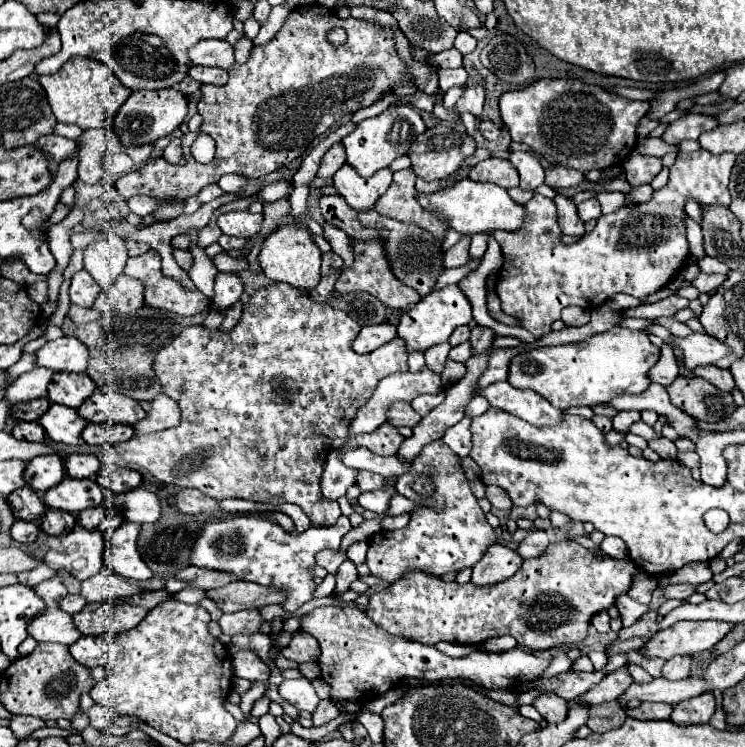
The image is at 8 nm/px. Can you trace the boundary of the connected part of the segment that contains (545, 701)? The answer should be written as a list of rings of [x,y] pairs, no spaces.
[[[539,694],[533,700],[535,710],[547,720],[547,722],[563,722],[563,718],[567,716],[567,702],[555,694]]]

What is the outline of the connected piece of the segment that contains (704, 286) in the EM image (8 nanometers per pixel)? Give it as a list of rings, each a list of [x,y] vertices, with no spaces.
[[[699,274],[699,276],[695,278],[695,288],[697,288],[699,292],[713,292],[713,290],[717,290],[717,286],[719,286],[723,280],[725,280],[723,274]]]

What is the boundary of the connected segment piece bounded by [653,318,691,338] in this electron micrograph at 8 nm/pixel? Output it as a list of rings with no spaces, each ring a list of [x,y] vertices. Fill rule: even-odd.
[[[655,318],[653,322],[659,324],[659,326],[665,326],[673,336],[685,338],[685,336],[691,334],[691,330],[689,330],[687,326],[683,326],[683,322],[679,322],[679,320],[675,320],[675,318]]]

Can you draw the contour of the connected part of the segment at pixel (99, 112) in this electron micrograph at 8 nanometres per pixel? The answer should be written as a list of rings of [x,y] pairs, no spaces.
[[[73,58],[67,60],[55,74],[47,74],[39,78],[39,84],[43,86],[49,106],[57,118],[57,122],[63,124],[77,124],[83,130],[89,128],[105,128],[109,118],[121,108],[121,104],[129,98],[131,90],[121,86],[109,66],[105,66],[101,60],[93,58]]]

